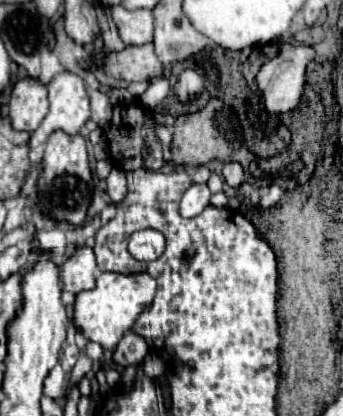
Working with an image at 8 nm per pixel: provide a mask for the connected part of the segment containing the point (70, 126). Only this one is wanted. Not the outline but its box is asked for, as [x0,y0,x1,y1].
[30,71,90,147]

